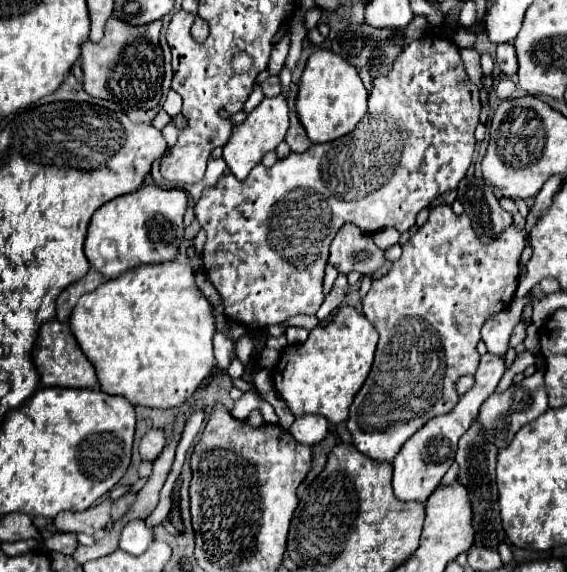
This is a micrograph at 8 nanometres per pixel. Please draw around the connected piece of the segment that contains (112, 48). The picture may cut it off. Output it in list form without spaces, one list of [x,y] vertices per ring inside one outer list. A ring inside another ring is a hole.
[[[109,18],[105,22],[105,36],[101,42],[85,40],[81,44],[81,70],[83,70],[83,88],[89,96],[111,100],[119,104],[123,110],[151,110],[161,100],[161,84],[163,84],[163,50],[159,46],[159,30],[161,20],[145,24],[145,26],[129,26],[117,18]]]

